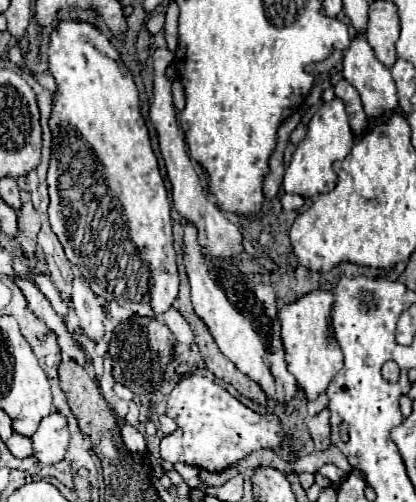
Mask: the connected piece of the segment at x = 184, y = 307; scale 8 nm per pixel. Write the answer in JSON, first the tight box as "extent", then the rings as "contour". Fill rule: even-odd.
{"extent":[174,220,266,404],"contour":[[[176,220],[174,222],[174,238],[176,238],[176,252],[178,252],[178,274],[180,274],[180,294],[178,294],[178,310],[180,310],[180,314],[188,320],[188,324],[190,324],[190,328],[192,328],[192,332],[194,332],[194,338],[196,338],[196,344],[198,344],[198,348],[200,348],[200,356],[204,358],[204,362],[206,362],[206,366],[208,366],[208,370],[216,376],[216,378],[220,378],[220,380],[224,380],[224,382],[228,382],[228,384],[232,384],[234,388],[238,388],[238,392],[240,394],[244,394],[244,396],[248,396],[248,398],[252,398],[252,400],[256,400],[258,404],[266,404],[266,394],[262,392],[262,388],[252,380],[252,378],[248,378],[246,374],[242,374],[220,350],[218,350],[218,346],[216,346],[216,342],[214,342],[214,338],[212,338],[212,334],[210,334],[210,330],[206,328],[206,324],[194,314],[194,310],[192,310],[192,304],[190,304],[190,292],[188,292],[188,278],[186,278],[186,272],[184,272],[184,264],[182,264],[182,236],[184,236],[184,228],[182,228],[182,224],[180,224],[180,220]]]}

